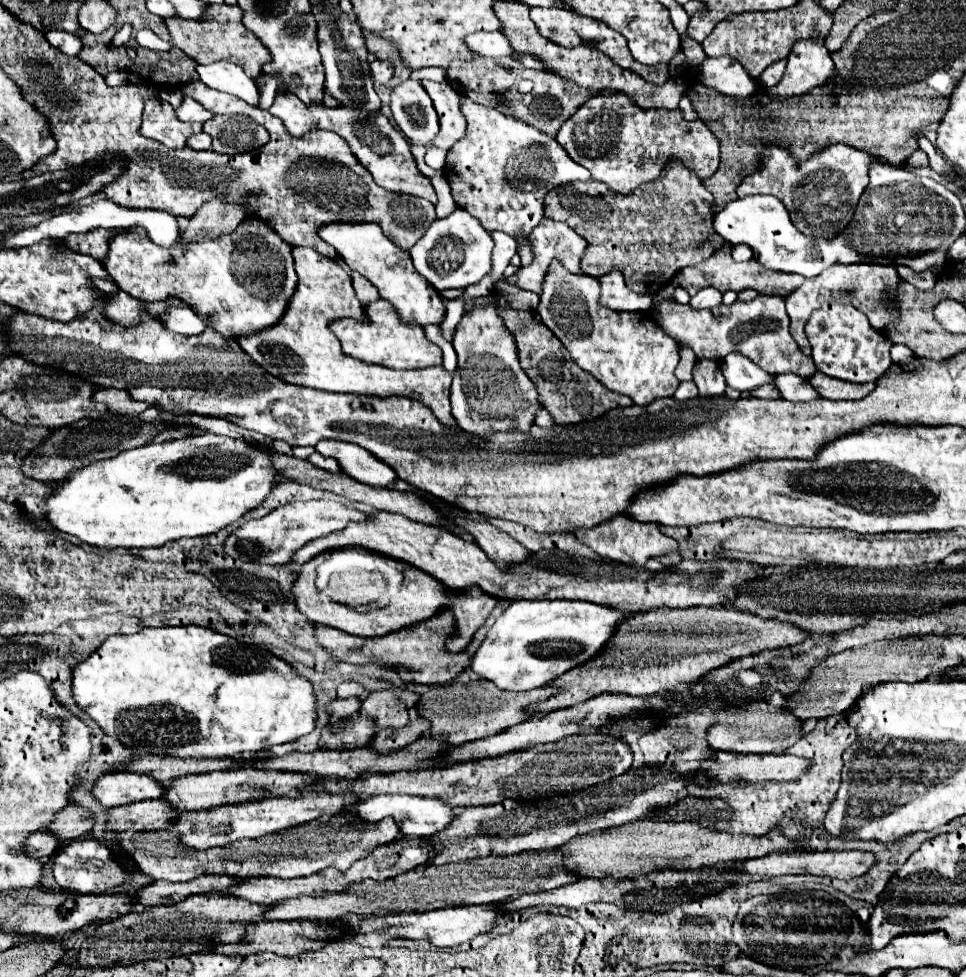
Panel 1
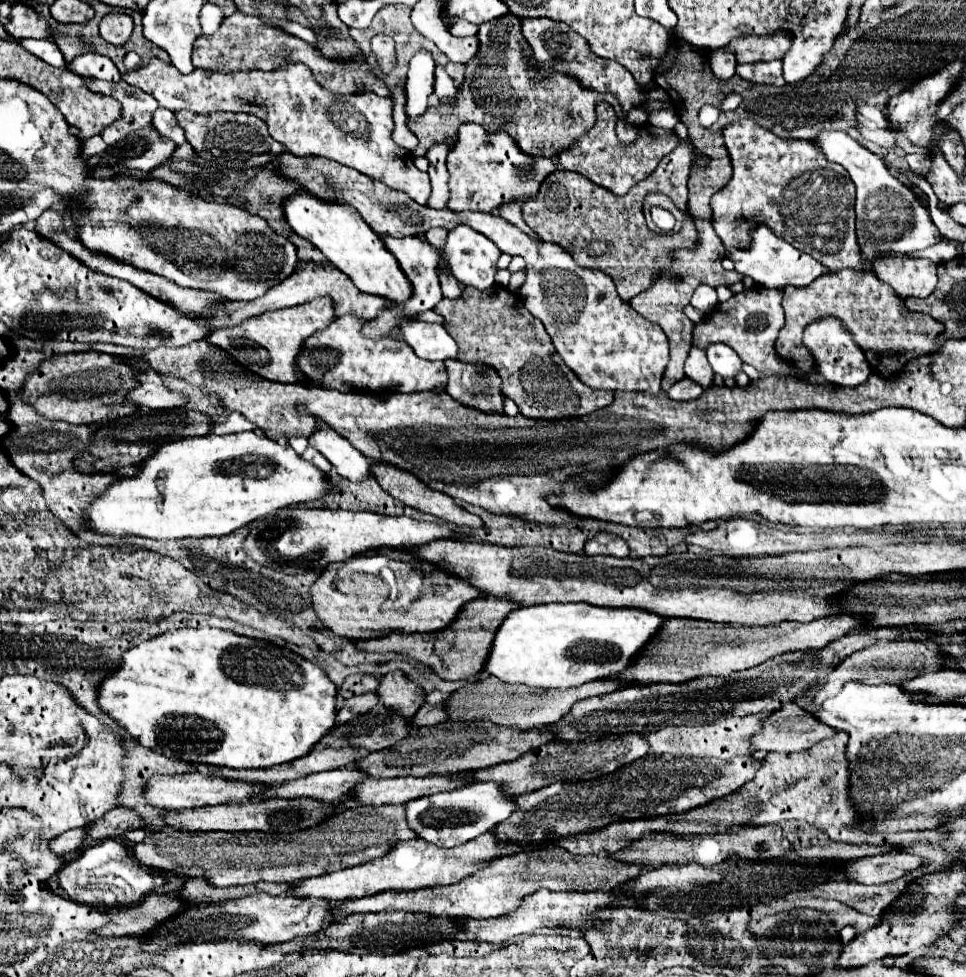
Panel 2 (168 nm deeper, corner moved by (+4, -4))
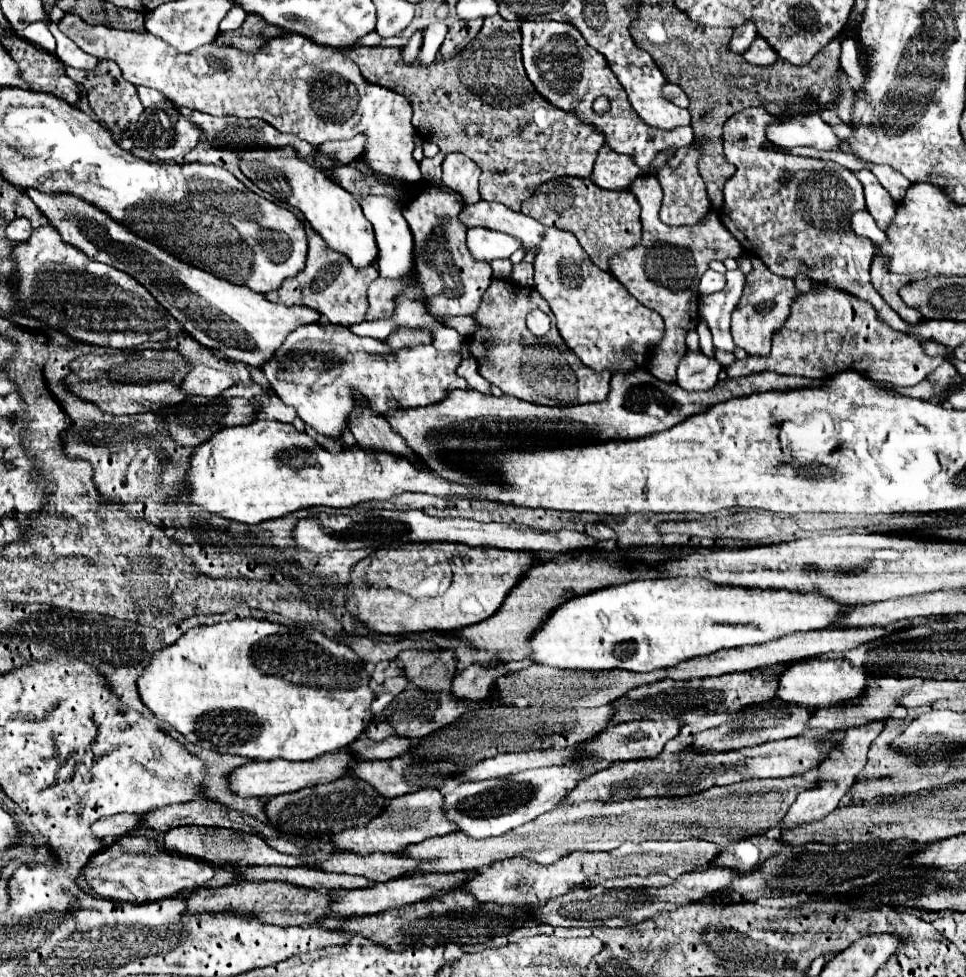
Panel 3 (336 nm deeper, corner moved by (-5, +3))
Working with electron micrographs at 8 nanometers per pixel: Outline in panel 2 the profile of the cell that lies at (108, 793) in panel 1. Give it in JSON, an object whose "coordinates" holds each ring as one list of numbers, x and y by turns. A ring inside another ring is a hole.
{"coordinates":[[176,774,176,776,152,776,146,780,142,788,142,796,156,808,200,808,200,806,214,806,214,804,228,804,228,802,240,802,256,794,256,790,262,790,262,784,250,784,250,782,234,782,224,780,216,776,206,774],[154,800,154,802,152,802],[156,800,172,800,172,802,156,802]]}

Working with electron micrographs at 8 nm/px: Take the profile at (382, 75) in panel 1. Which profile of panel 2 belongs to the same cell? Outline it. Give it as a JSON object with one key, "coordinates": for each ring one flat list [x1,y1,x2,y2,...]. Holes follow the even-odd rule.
{"coordinates":[[378,34,372,38,372,54,376,56,378,68,382,70,382,74,388,74,390,70,394,70,396,66,396,48,394,48,394,40,390,36]]}

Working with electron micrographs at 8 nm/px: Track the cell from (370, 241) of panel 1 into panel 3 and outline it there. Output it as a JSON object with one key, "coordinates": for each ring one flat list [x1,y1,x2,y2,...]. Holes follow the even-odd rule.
{"coordinates":[[263,147,261,151,247,151,247,165,241,161,239,169,253,181,269,181,265,173,279,173,277,193,283,195,291,207,297,207,311,227,327,241,327,245,345,253,355,267,367,267,377,259,373,227,365,219,359,201,333,179,329,179,323,169,299,159,293,147]]}

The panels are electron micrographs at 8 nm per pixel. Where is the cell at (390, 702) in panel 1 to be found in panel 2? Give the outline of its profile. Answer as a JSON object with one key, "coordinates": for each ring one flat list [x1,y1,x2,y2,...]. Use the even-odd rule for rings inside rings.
{"coordinates":[[402,672,384,676,376,694,380,702,388,706,388,710,396,710,402,718,412,718,416,710,424,704,424,696,426,696,420,684,406,680]]}

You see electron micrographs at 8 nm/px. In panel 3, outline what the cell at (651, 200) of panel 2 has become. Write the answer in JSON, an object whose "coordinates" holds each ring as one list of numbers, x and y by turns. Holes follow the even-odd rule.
{"coordinates":[[643,175,629,185,641,205,641,243,629,251,617,253,609,261,609,271,631,291,639,303,657,311,665,323,665,335,657,347,653,347,653,367,651,375,663,379,665,383,675,383,675,369,687,351,685,335,697,325,697,307,691,307,691,295,697,297,697,283,707,271,709,261,725,261,738,258,743,249,740,243,725,229,715,211,707,213,705,219,693,227,669,227,659,219,659,205,663,199,661,185,657,177],[735,251,735,253,733,253]]}

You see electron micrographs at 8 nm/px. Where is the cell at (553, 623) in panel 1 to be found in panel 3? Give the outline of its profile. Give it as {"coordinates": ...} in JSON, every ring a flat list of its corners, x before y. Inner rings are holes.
{"coordinates":[[665,577,665,579,641,579,617,587,599,589,581,597,569,599,555,609,545,623,531,637,531,657,535,663,559,667,559,669,627,669,627,671,655,671,663,667,675,667,681,661,711,655,721,649,737,649,745,645,761,645,779,639,793,631,829,629,837,625,837,617,853,611,857,605,847,605,837,599,829,599,821,593,801,593,785,589,747,589,733,585,715,585,703,577]]}

